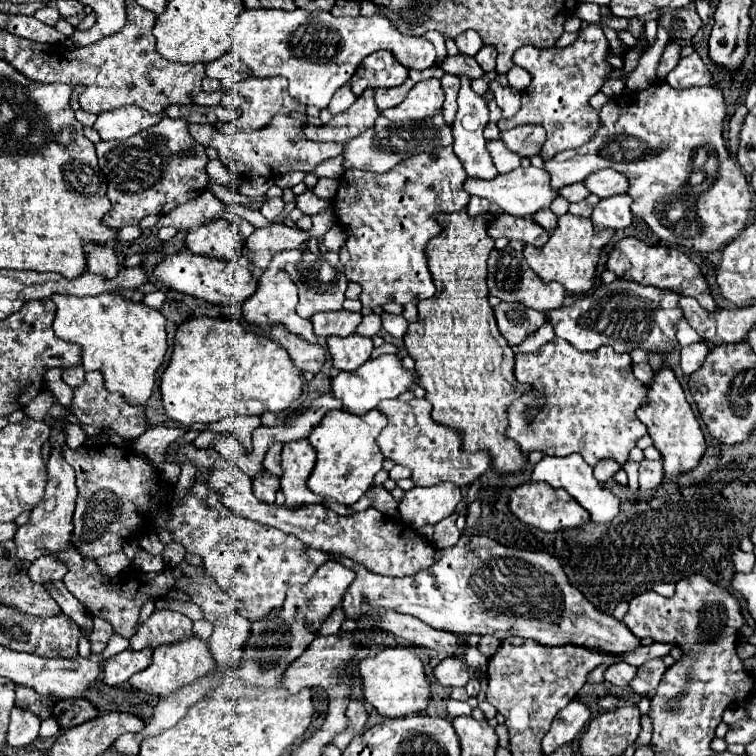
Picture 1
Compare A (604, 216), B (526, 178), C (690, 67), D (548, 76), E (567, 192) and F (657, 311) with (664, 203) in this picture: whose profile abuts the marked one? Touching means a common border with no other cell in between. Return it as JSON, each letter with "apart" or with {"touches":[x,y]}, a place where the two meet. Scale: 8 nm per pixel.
{"A":{"touches":[630,208]},"B":{"touches":[549,180]},"C":{"touches":[686,88]},"D":{"touches":[582,144]},"E":{"touches":[569,184]},"F":"apart"}

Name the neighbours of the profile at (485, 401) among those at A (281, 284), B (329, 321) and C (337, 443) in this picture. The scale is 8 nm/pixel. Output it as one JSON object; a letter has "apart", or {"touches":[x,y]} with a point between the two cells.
{"A":"apart","B":"apart","C":"apart"}

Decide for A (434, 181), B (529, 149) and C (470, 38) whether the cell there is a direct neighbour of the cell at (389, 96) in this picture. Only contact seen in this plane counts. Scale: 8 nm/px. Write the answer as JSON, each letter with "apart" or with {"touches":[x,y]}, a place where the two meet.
{"A":"apart","B":"apart","C":"apart"}

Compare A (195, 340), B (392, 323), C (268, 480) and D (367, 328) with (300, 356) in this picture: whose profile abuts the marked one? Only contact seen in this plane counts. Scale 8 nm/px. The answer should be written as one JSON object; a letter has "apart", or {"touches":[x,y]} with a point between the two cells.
{"A":{"touches":[285,350]},"B":"apart","C":"apart","D":"apart"}

